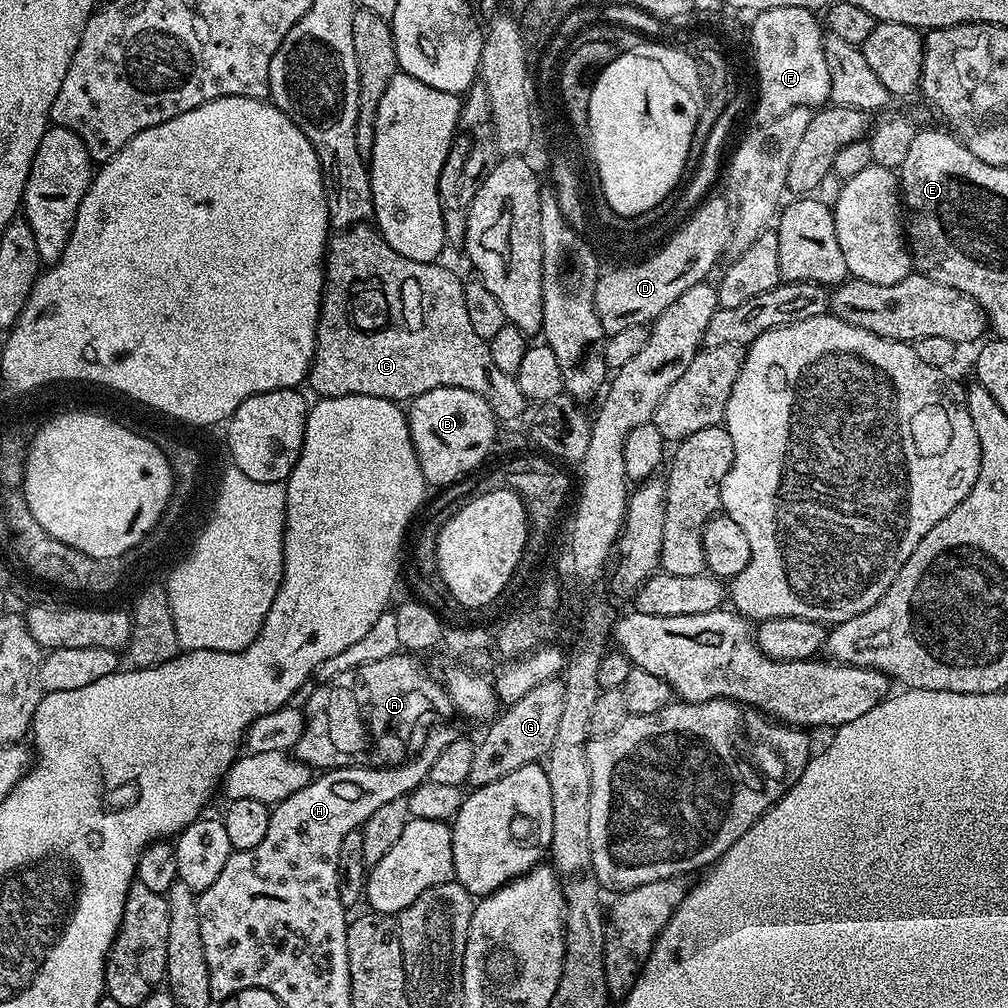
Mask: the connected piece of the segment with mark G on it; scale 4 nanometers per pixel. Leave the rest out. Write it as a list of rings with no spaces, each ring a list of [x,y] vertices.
[[[560,678],[542,682],[542,686],[534,686],[534,690],[507,705],[487,725],[488,733],[476,744],[474,762],[470,762],[468,784],[472,788],[481,788],[522,766],[543,761],[554,742],[554,734],[558,734],[563,705],[564,681]]]

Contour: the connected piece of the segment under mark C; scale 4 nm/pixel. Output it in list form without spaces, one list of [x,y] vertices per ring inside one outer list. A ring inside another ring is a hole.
[[[367,223],[356,225],[355,228],[346,228],[337,231],[329,239],[326,255],[324,258],[324,301],[320,304],[320,321],[316,327],[316,356],[312,359],[312,367],[308,369],[307,387],[312,387],[317,397],[331,398],[334,396],[373,396],[383,400],[395,400],[397,402],[411,402],[417,396],[426,394],[435,388],[461,388],[470,390],[482,398],[492,407],[493,414],[496,415],[497,421],[516,420],[524,412],[526,398],[518,386],[515,378],[507,376],[498,366],[494,366],[494,358],[490,358],[488,341],[478,338],[474,326],[470,322],[469,316],[466,315],[466,294],[464,293],[464,280],[456,277],[448,268],[443,268],[443,263],[434,264],[414,264],[402,260],[400,255],[391,248],[380,236],[375,227]],[[368,304],[376,311],[376,320],[368,320]],[[420,308],[420,324],[412,317],[412,312]]]

